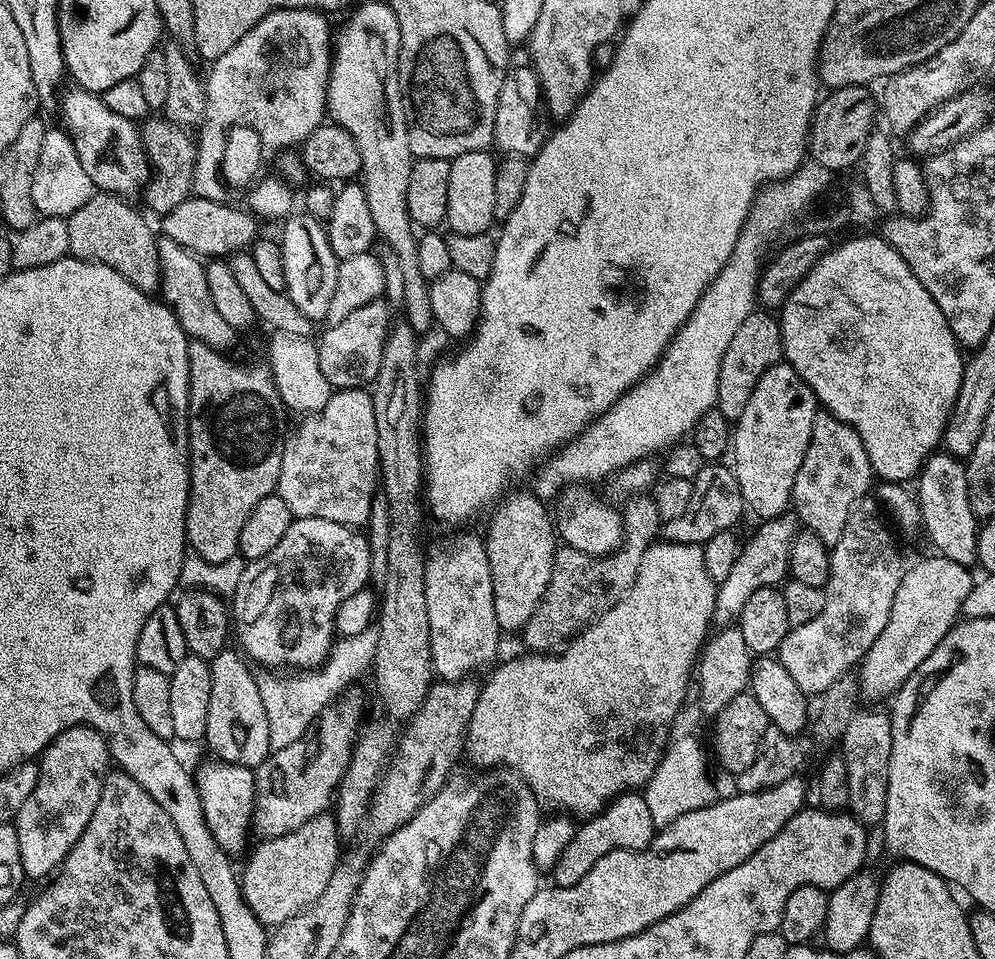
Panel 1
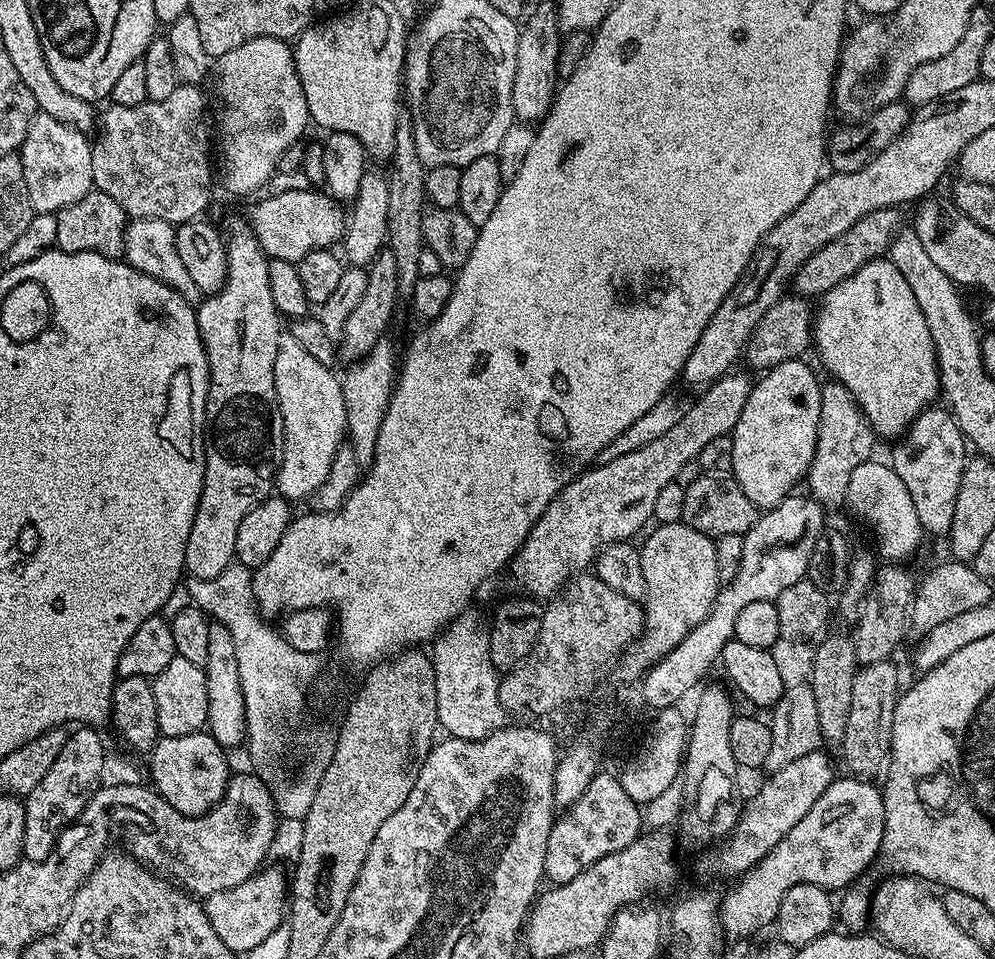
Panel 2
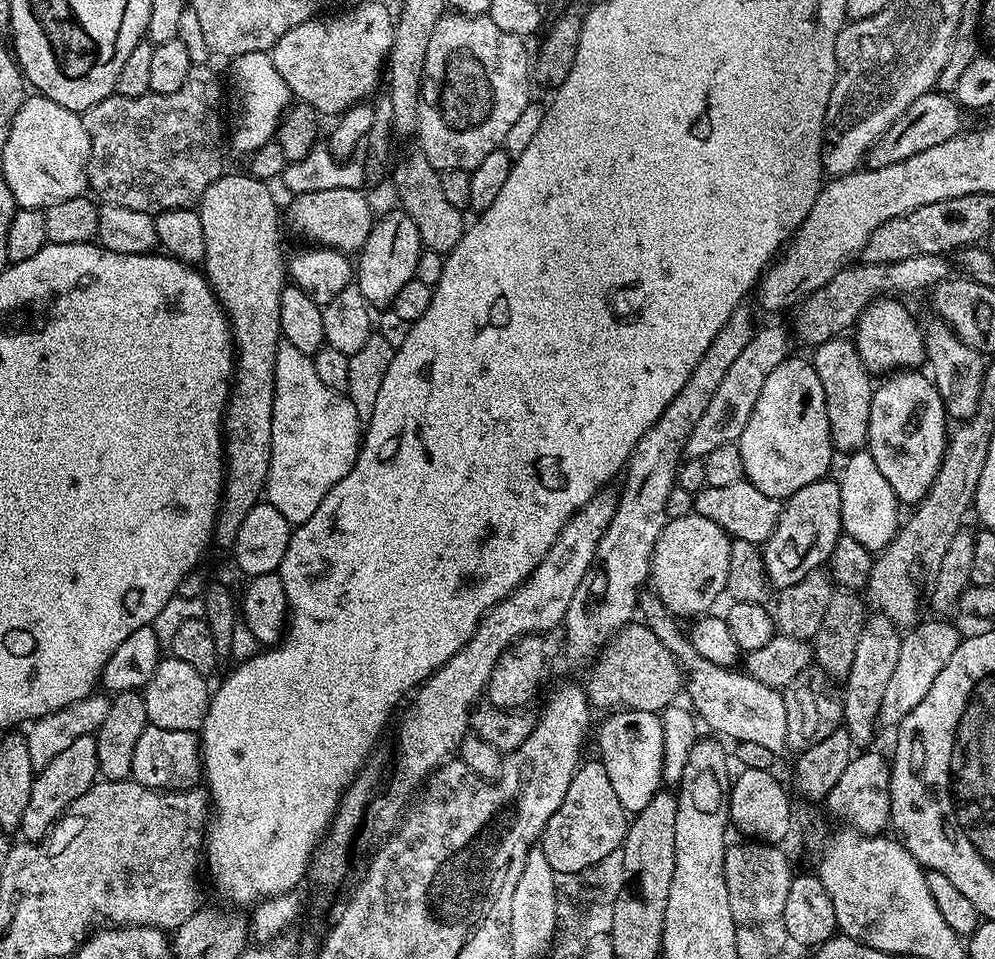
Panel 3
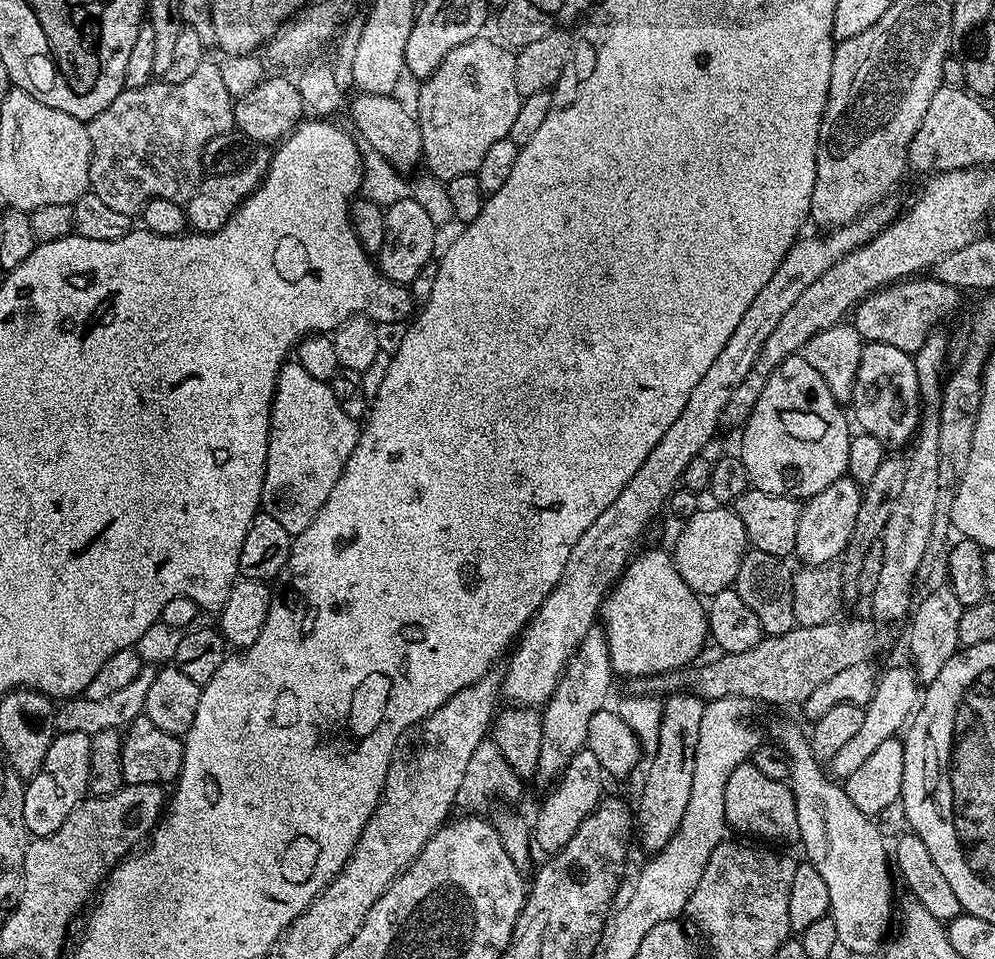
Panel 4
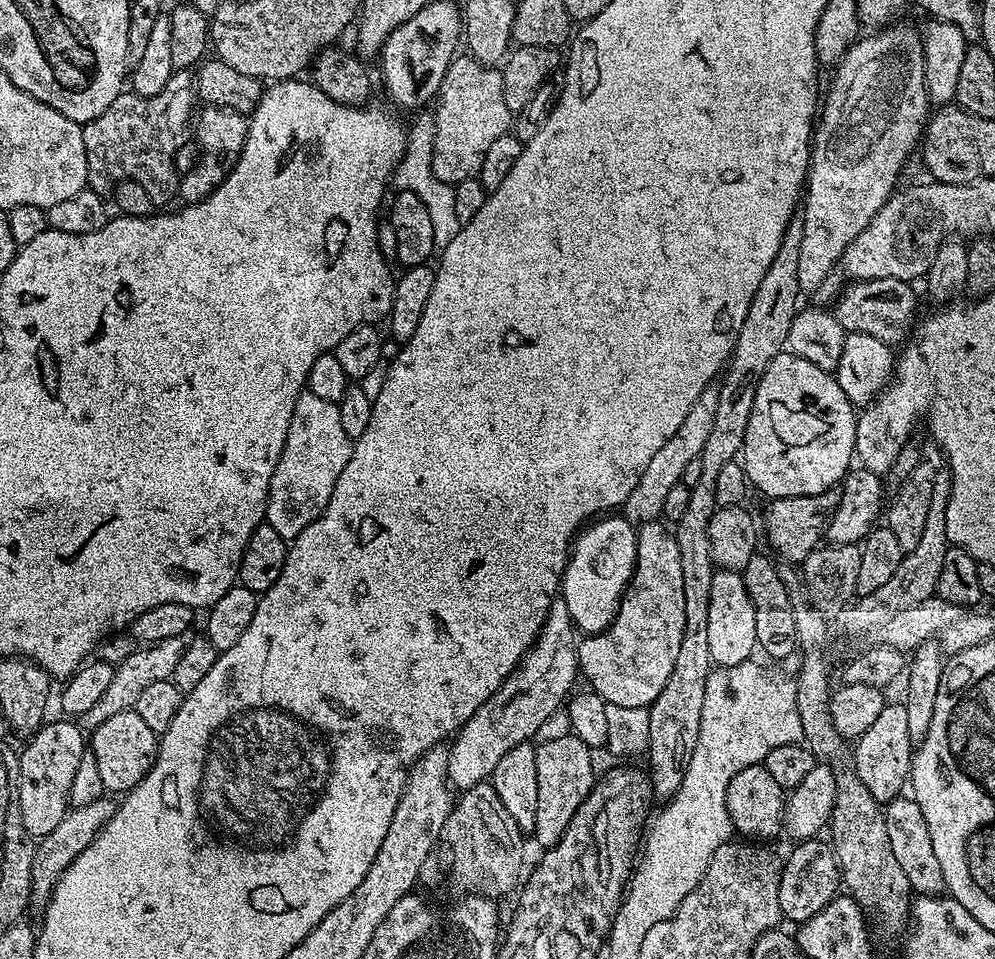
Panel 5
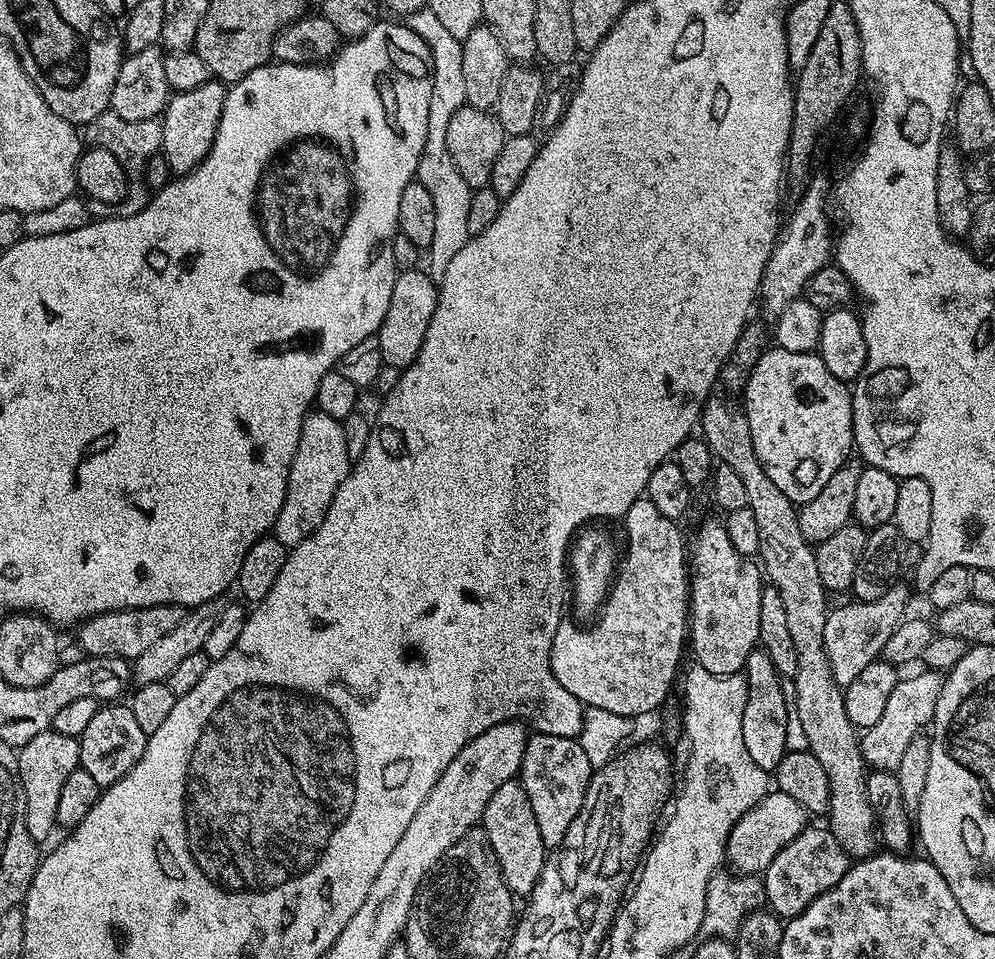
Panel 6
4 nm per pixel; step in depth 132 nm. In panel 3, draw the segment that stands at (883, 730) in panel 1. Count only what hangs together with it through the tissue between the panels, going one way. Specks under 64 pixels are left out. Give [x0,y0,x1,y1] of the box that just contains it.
[842,614,901,745]

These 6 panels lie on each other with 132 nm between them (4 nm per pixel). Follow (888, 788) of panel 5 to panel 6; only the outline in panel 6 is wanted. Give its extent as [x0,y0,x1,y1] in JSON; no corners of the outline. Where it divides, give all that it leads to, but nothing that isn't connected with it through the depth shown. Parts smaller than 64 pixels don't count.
[860,670,944,772]

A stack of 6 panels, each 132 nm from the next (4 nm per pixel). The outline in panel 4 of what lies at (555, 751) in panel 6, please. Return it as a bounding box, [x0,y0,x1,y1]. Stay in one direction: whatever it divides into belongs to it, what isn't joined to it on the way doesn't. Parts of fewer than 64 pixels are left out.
[534,746,606,854]

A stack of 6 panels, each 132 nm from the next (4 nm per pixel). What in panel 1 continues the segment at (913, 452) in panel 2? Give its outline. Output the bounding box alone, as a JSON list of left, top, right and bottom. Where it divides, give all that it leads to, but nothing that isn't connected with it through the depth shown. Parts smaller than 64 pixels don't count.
[914,450,978,566]

